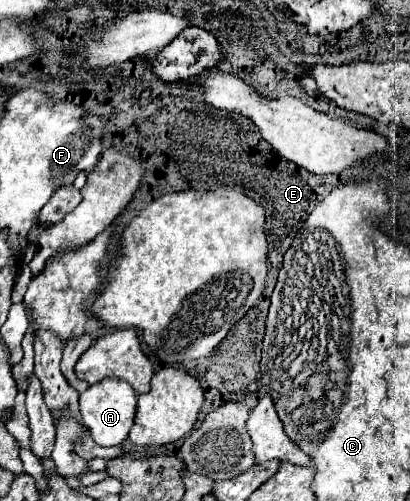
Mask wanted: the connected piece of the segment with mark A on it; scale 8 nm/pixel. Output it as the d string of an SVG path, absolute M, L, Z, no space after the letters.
M107 378L107 380L101 380L101 382L89 386L79 396L79 406L81 406L83 424L89 428L93 440L99 446L119 446L127 438L131 426L135 424L137 394L127 382L117 380L117 378Z

